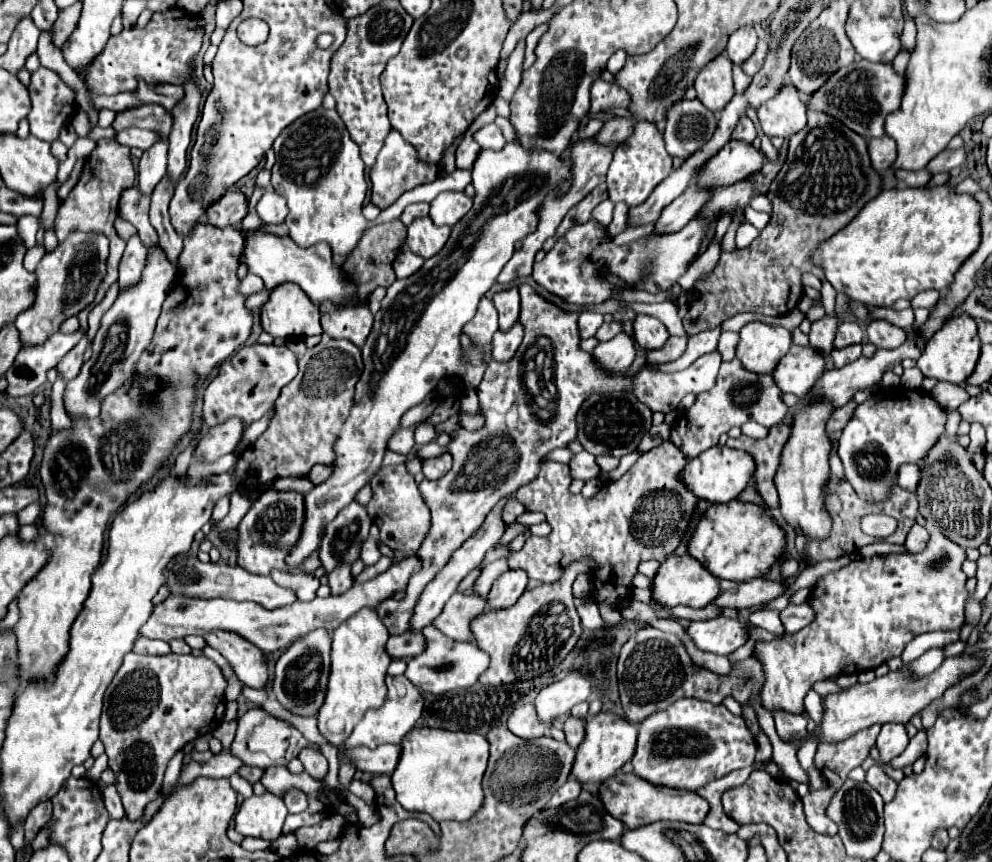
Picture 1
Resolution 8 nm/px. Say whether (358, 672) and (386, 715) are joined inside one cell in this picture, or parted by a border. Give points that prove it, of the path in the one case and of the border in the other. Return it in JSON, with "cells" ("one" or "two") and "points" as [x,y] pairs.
{"cells":"two","points":[[343,747],[343,744],[352,734],[355,726],[361,722],[363,716],[369,710],[376,710],[383,706],[388,692],[387,685]]}

